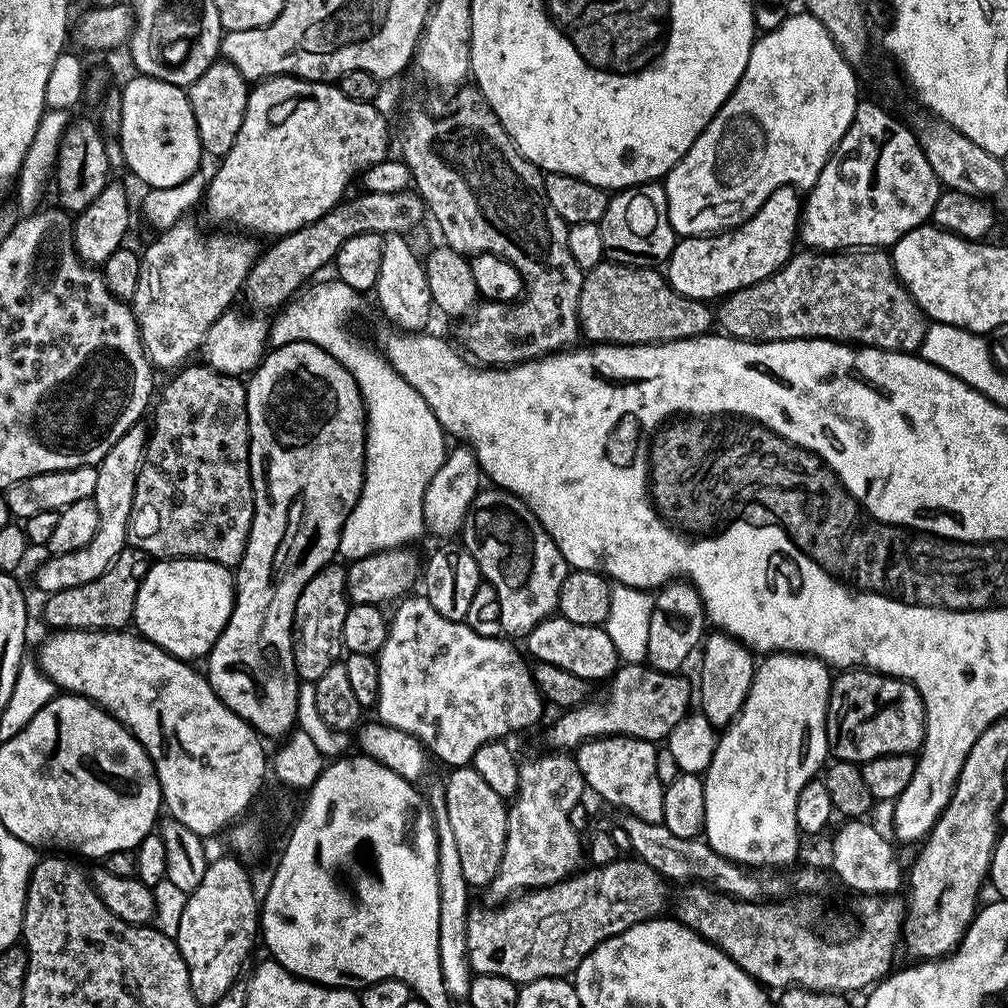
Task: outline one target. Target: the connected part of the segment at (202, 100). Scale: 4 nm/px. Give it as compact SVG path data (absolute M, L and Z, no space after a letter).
M217 60L207 68L201 78L189 85L188 101L194 110L200 147L205 155L222 158L233 148L234 138L237 137L237 132L242 126L242 118L245 117L249 91L250 86L245 77L238 73L232 63L225 60Z

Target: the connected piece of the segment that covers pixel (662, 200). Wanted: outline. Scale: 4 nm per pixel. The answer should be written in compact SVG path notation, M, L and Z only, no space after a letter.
M660 182L619 189L609 199L606 214L599 225L605 257L611 263L632 264L635 268L663 265L678 239L676 231L670 226L666 190Z

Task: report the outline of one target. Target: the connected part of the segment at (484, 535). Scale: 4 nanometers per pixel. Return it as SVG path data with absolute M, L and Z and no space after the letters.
M495 486L482 490L468 507L462 529L462 547L478 562L481 577L498 590L498 602L502 606L502 633L508 638L526 638L538 622L547 620L560 606L562 582L570 571L568 563L562 558L554 538L538 522L536 515L512 492L505 492Z

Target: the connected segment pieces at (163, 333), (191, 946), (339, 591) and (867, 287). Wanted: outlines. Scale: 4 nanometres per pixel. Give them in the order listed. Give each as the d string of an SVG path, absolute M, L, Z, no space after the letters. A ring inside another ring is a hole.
M188 218L179 220L165 232L159 233L155 237L157 240L148 249L143 249L138 290L134 290L134 298L130 302L140 327L144 352L157 369L179 369L185 361L192 358L187 356L192 356L195 352L197 355L201 351L206 334L215 329L220 315L233 307L232 299L241 295L244 279L248 277L258 255L257 241L251 235L237 234L232 230L216 230L213 231L216 232L213 236L203 236L190 221Z
M235 855L220 856L211 861L202 874L202 882L193 892L187 893L184 909L180 912L180 921L176 924L174 939L182 958L186 962L186 970L190 974L190 990L201 1006L210 1006L230 990L241 979L240 971L252 952L252 943L258 940L258 892L252 889L252 880Z
M339 563L327 564L298 594L298 602L294 610L294 622L292 623L292 649L294 650L294 662L296 663L296 674L304 682L315 682L330 670L342 656L342 622L346 622L346 614L350 607L348 593L344 591L346 586L346 571L339 568Z
M804 250L793 255L784 267L779 268L772 276L767 276L765 280L760 280L757 284L746 286L737 292L731 292L729 296L723 297L715 309L714 316L725 333L735 336L737 340L754 340L763 342L766 340L838 340L841 342L851 342L856 346L866 348L880 348L883 352L906 352L909 354L919 353L922 340L926 338L929 326L929 319L924 311L914 302L914 298L904 288L903 282L898 278L898 274L892 265L892 257L884 250L845 250L842 252L822 252L819 250Z

